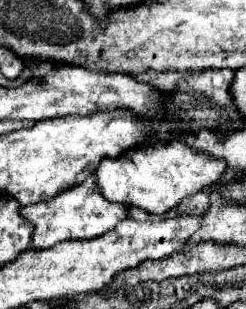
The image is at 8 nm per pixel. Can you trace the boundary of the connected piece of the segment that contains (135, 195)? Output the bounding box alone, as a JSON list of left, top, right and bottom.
[96,141,228,215]

